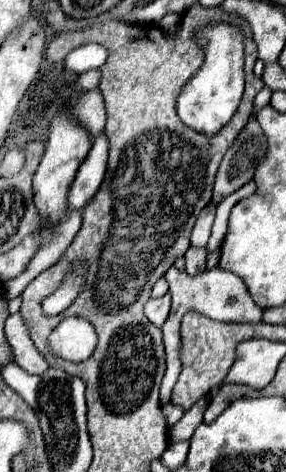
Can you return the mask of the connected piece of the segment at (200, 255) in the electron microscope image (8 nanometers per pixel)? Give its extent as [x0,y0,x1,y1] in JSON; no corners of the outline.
[185,248,207,274]

